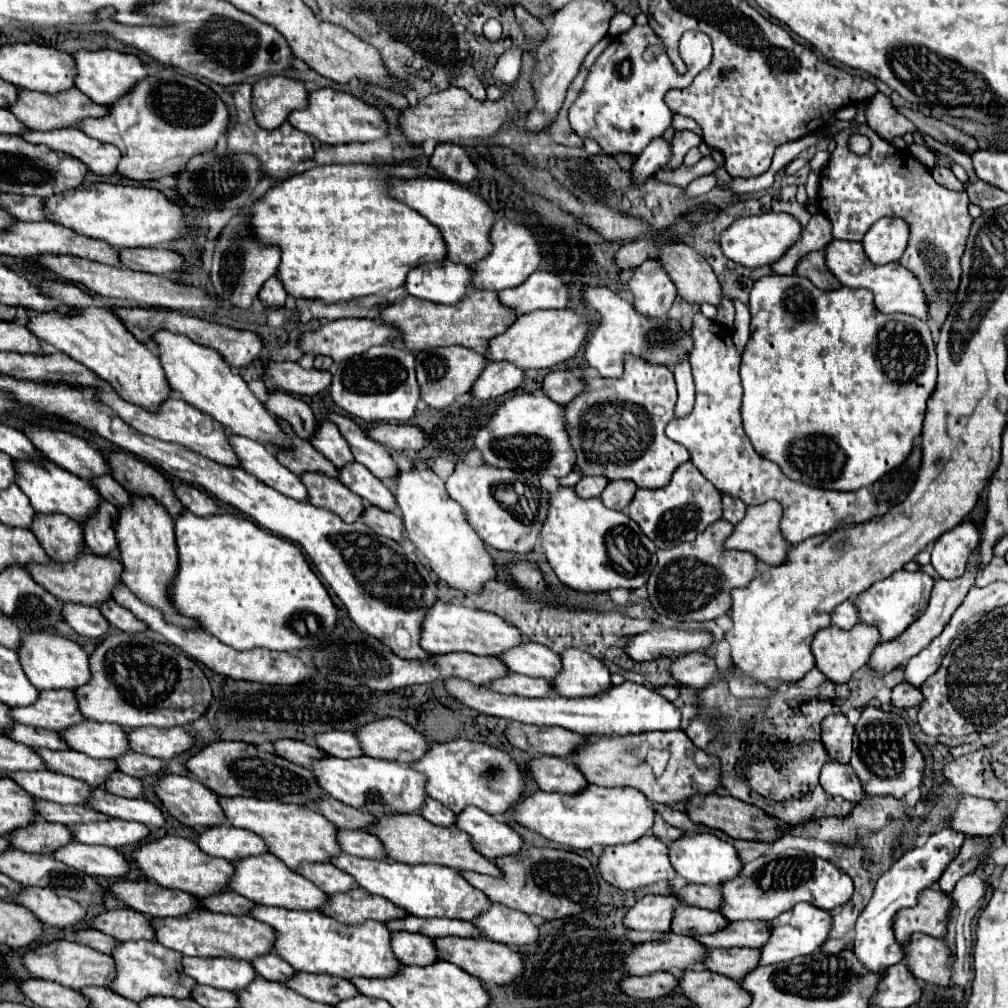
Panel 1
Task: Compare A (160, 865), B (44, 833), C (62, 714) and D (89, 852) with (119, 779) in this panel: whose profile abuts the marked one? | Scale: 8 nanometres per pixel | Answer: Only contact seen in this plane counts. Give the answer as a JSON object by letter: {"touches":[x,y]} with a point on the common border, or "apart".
{"A":"apart","B":"apart","C":"apart","D":"apart"}

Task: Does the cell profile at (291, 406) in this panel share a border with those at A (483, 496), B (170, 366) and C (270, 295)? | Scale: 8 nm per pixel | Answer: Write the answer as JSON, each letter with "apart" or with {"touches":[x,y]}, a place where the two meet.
{"A":"apart","B":{"touches":[268,410]},"C":"apart"}

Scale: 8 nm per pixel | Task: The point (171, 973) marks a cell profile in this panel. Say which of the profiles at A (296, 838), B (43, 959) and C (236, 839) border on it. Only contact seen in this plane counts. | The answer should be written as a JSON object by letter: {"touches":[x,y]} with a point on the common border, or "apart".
{"A":"apart","B":{"touches":[115,970]},"C":"apart"}

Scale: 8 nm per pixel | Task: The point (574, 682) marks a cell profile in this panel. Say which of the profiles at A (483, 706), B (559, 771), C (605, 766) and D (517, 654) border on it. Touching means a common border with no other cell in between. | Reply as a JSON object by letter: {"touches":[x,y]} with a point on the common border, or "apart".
{"A":{"touches":[583,697]},"B":"apart","C":"apart","D":{"touches":[561,667]}}

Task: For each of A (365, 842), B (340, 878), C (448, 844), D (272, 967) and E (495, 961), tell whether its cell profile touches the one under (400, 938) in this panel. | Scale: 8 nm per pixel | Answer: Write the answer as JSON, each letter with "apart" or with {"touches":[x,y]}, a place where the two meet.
{"A":"apart","B":"apart","C":"apart","D":"apart","E":{"touches":[436,949]}}

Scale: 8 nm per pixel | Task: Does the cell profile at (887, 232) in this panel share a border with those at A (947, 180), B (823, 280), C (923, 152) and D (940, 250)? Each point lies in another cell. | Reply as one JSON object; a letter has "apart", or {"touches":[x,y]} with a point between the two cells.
{"A":"apart","B":"apart","C":"apart","D":{"touches":[899,218]}}

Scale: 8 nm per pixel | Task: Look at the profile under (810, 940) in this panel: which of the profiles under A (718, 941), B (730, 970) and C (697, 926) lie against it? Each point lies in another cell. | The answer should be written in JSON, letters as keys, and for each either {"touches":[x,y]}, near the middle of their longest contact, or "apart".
{"A":{"touches":[768,935]},"B":{"touches":[759,958]},"C":"apart"}

